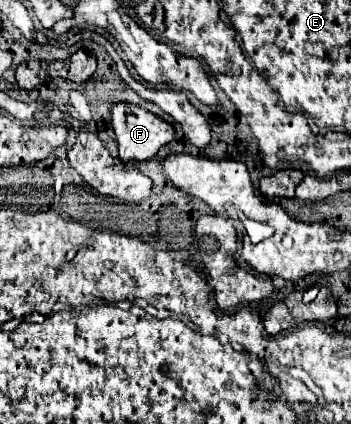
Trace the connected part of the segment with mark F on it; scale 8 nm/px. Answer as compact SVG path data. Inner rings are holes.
M125 101L113 103L113 107L111 107L111 127L113 127L115 137L117 137L119 159L123 159L123 161L131 161L131 159L147 161L147 159L155 157L159 147L169 143L173 139L173 133L175 133L173 125L169 125L161 117L145 111L143 107L135 105L135 103L125 103Z

